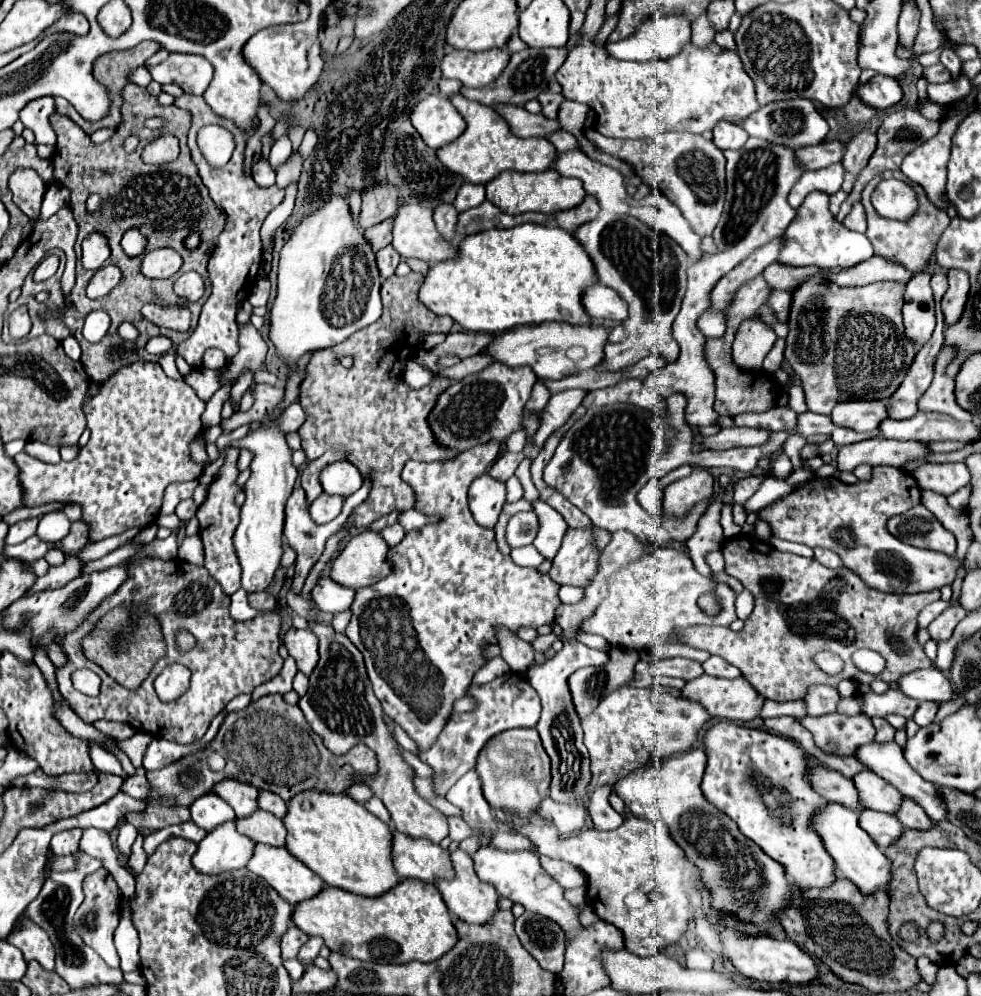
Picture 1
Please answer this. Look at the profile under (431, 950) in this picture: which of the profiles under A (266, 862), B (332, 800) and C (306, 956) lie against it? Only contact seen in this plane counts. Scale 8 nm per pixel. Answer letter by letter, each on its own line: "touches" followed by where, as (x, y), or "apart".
A: touches (310, 897)
B: touches (363, 894)
C: touches (319, 937)

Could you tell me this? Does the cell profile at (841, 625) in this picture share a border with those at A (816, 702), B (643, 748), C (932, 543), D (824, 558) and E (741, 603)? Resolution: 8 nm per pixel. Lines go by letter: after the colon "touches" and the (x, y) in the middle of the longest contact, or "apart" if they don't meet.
A: touches (818, 685)
B: apart
C: apart
D: touches (826, 566)
E: touches (753, 602)

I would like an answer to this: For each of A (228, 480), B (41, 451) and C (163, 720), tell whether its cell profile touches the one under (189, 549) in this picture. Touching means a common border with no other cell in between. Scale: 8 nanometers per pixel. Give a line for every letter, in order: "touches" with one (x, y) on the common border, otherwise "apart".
A: touches (203, 548)
B: apart
C: touches (189, 562)

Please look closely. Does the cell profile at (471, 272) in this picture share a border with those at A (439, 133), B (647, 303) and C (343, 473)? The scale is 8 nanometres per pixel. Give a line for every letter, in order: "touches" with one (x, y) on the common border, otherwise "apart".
A: apart
B: touches (586, 254)
C: apart

